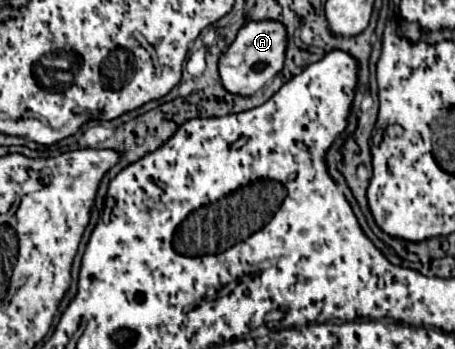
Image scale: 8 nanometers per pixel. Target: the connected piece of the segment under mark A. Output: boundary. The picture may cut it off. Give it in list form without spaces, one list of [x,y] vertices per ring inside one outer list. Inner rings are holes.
[[[251,21],[247,23],[237,39],[223,51],[219,59],[219,75],[225,91],[231,95],[251,97],[257,89],[261,89],[267,81],[271,81],[281,69],[285,59],[285,27],[277,21]]]

